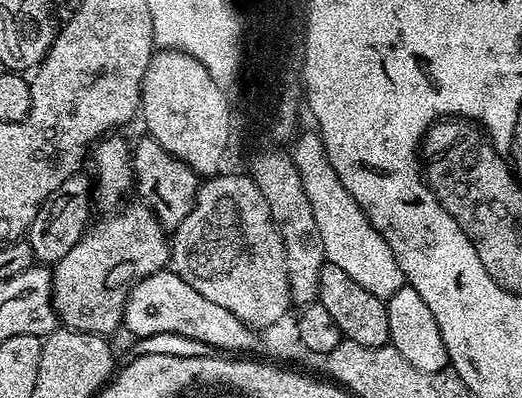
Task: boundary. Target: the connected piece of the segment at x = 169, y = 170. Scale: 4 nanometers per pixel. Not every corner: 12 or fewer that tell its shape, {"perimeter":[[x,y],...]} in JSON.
{"perimeter":[[149,134],[133,145],[141,203],[173,230],[200,177]]}

